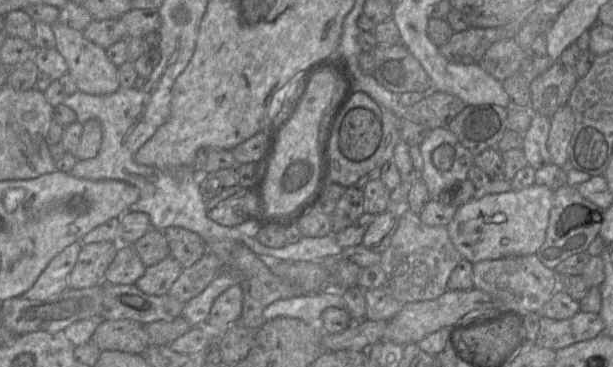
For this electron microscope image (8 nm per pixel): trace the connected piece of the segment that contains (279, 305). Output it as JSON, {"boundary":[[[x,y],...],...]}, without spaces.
{"boundary":[[[320,290],[279,299],[269,304],[262,315],[265,322],[277,317],[297,318],[323,333],[321,315],[328,307],[344,308],[341,290]]]}

